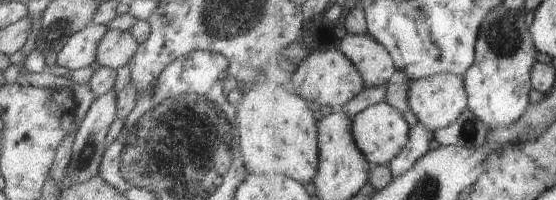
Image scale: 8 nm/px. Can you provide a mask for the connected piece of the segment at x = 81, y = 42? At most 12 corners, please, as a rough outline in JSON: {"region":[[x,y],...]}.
{"region":[[89,23],[69,37],[56,62],[73,72],[93,65],[108,30]]}

